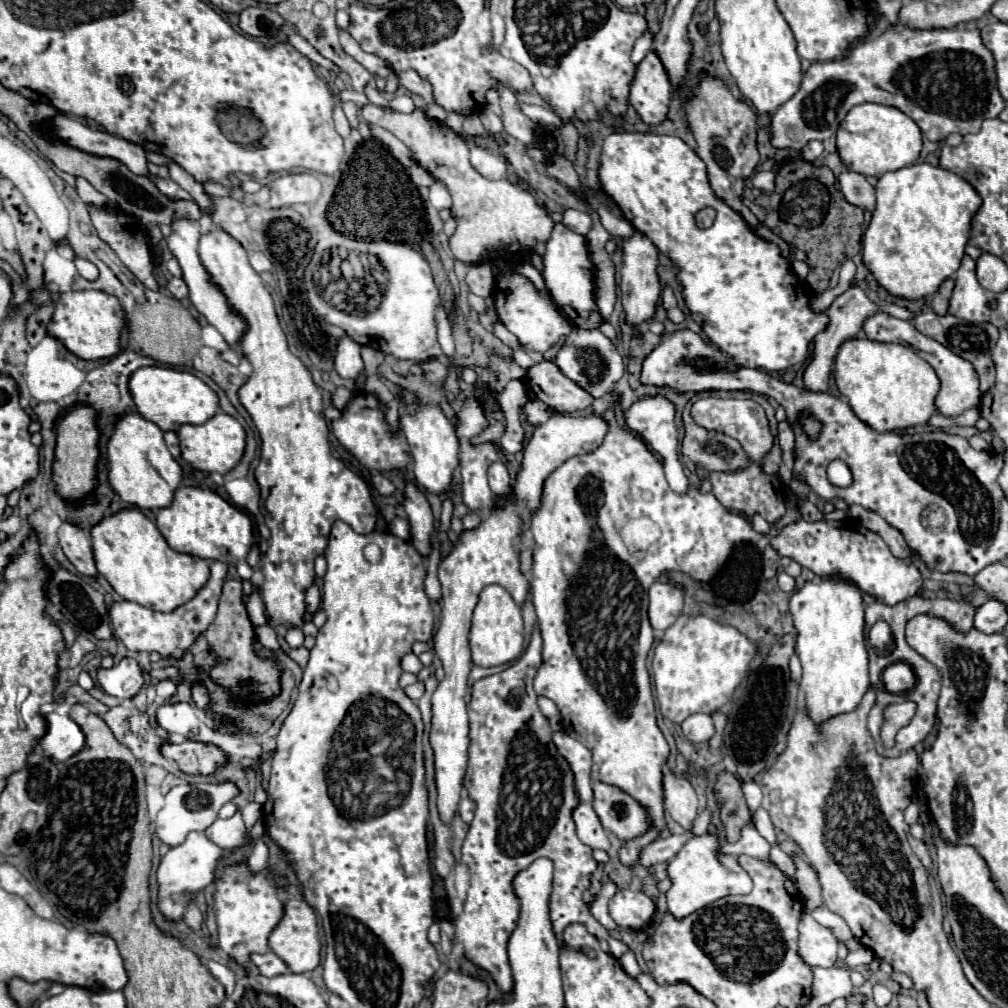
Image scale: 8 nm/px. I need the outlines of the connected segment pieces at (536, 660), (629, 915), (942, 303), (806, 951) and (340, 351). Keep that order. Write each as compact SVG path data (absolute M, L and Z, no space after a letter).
M536 628L526 652L516 660L516 664L508 666L500 674L492 674L480 678L472 684L472 700L468 704L470 716L470 762L464 778L464 786L468 790L468 798L476 802L474 820L462 844L462 862L468 866L470 872L470 888L464 900L464 912L460 918L454 920L456 938L464 946L464 956L474 964L486 968L494 982L502 988L502 992L512 990L512 970L508 964L506 946L510 934L514 932L518 918L520 918L520 900L514 894L512 880L518 872L528 868L538 858L548 858L554 862L554 890L550 894L550 920L558 944L564 944L564 928L570 924L584 924L586 930L596 936L598 940L606 940L610 950L616 958L620 958L628 948L618 940L610 938L606 928L592 918L588 906L582 900L582 894L590 890L590 874L596 870L598 862L592 858L592 850L582 844L576 836L572 812L580 804L576 788L574 788L574 774L570 764L564 756L558 754L552 742L552 730L544 714L536 704L536 692L532 688L534 674L542 662L542 638L540 630Z
M618 890L610 900L610 916L620 928L646 928L654 910L654 902L644 892Z
M948 278L948 280L940 286L940 290L932 296L932 308L934 308L934 312L936 312L938 316L944 316L944 314L948 312L948 300L950 300L952 290L954 290L954 280Z
M804 914L800 918L800 956L810 966L832 966L836 962L838 942L832 932Z
M344 336L344 340L340 340L336 348L334 366L342 378L356 378L364 370L362 358L360 358L360 346L350 336Z

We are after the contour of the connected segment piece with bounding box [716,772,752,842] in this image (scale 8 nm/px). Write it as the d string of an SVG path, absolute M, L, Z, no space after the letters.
M724 772L718 776L716 790L718 790L718 796L722 800L720 818L722 818L724 828L726 828L726 838L728 838L728 842L736 842L740 836L740 828L752 820L748 806L746 806L746 800L742 796L740 782L732 774Z

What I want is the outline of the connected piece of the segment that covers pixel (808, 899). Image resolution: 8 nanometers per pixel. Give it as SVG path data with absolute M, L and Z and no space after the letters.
M792 856L792 862L796 866L796 874L792 880L800 892L804 906L806 908L818 908L822 902L822 892L820 892L820 882L816 880L814 868L806 860L802 860L800 856Z

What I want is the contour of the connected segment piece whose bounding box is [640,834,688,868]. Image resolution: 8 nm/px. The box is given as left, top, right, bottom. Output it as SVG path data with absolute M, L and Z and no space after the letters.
M682 834L682 836L668 836L668 838L656 838L640 854L640 864L648 868L648 866L656 866L656 864L666 862L666 860L672 860L678 854L678 850L682 848L686 838L688 838L686 834Z

